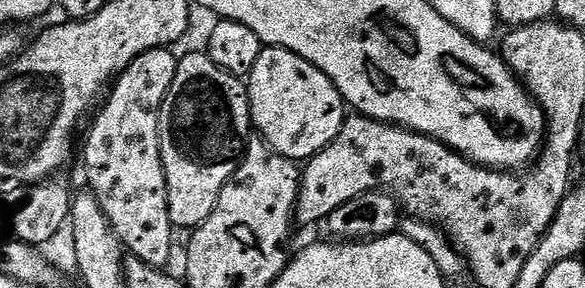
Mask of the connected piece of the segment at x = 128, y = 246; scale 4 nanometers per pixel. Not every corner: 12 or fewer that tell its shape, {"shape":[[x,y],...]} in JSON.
{"shape":[[145,52],[114,79],[83,146],[124,251],[168,265],[159,143],[179,58]]}

